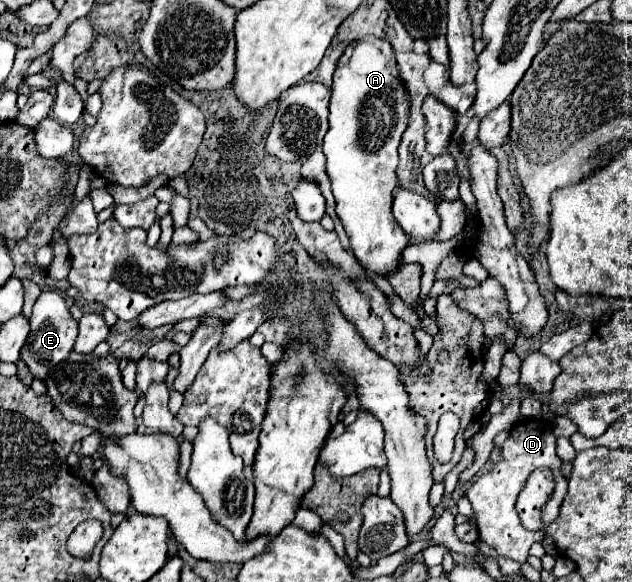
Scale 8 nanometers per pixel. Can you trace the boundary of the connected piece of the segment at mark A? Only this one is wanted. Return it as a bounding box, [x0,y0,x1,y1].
[324,38,440,276]

